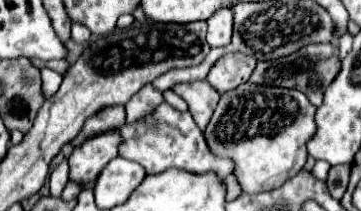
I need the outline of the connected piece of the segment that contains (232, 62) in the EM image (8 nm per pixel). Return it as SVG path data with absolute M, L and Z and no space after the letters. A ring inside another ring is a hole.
M228 53L214 63L206 81L210 81L210 85L214 89L218 89L218 93L222 95L222 93L232 91L238 85L246 83L248 77L252 75L254 67L256 67L254 57L242 55L242 53Z

